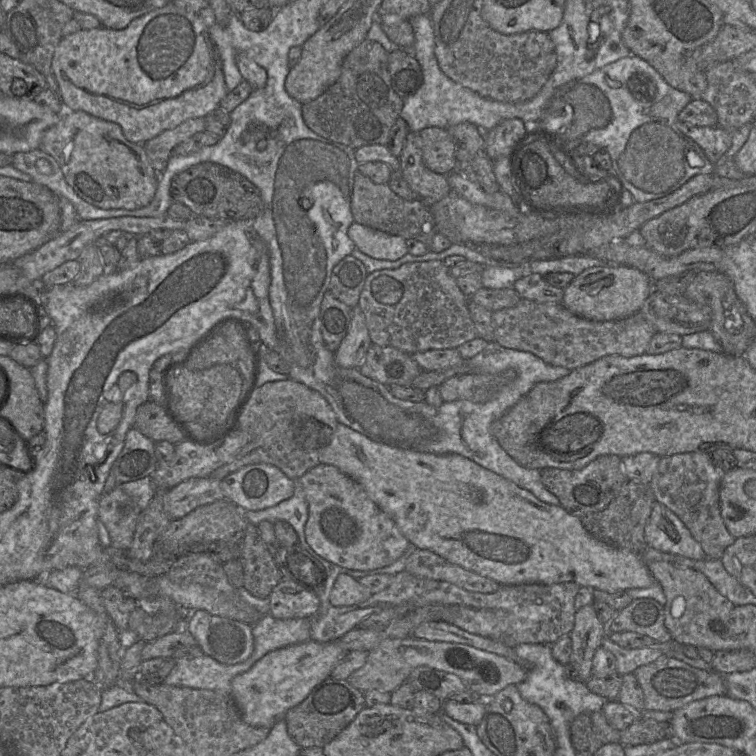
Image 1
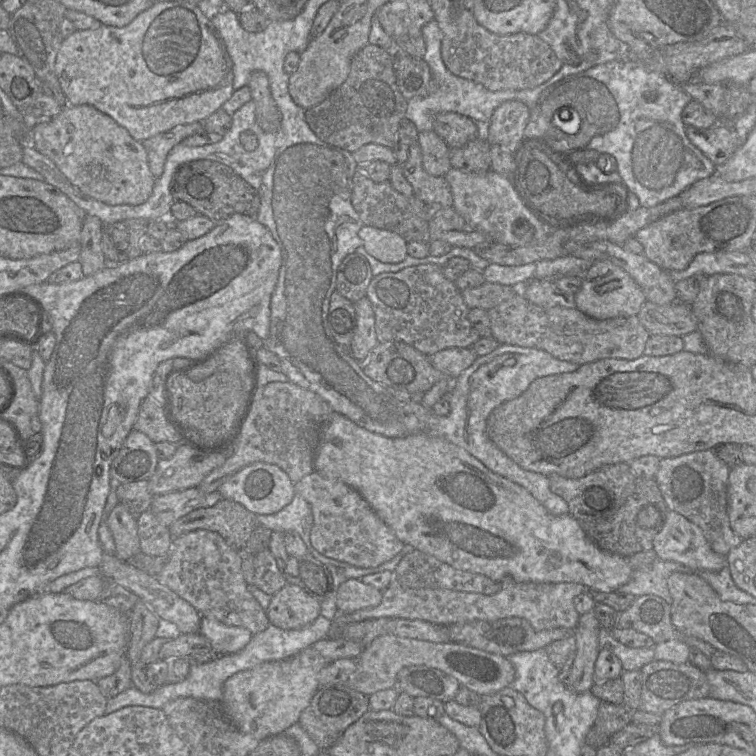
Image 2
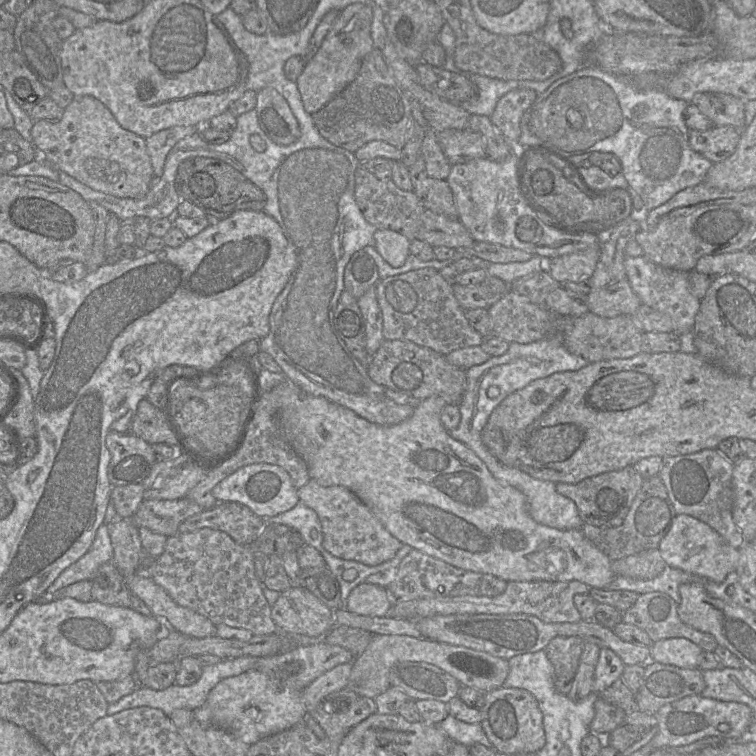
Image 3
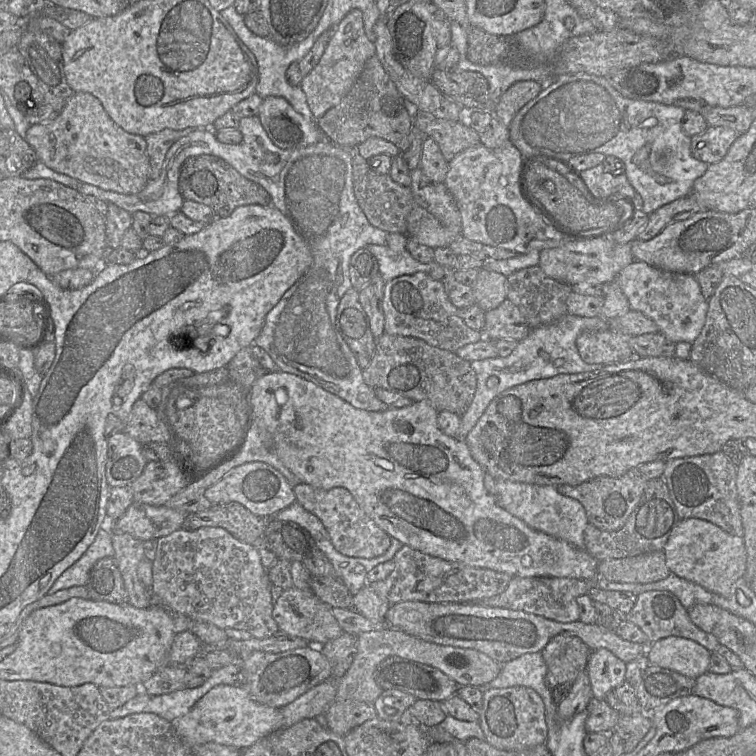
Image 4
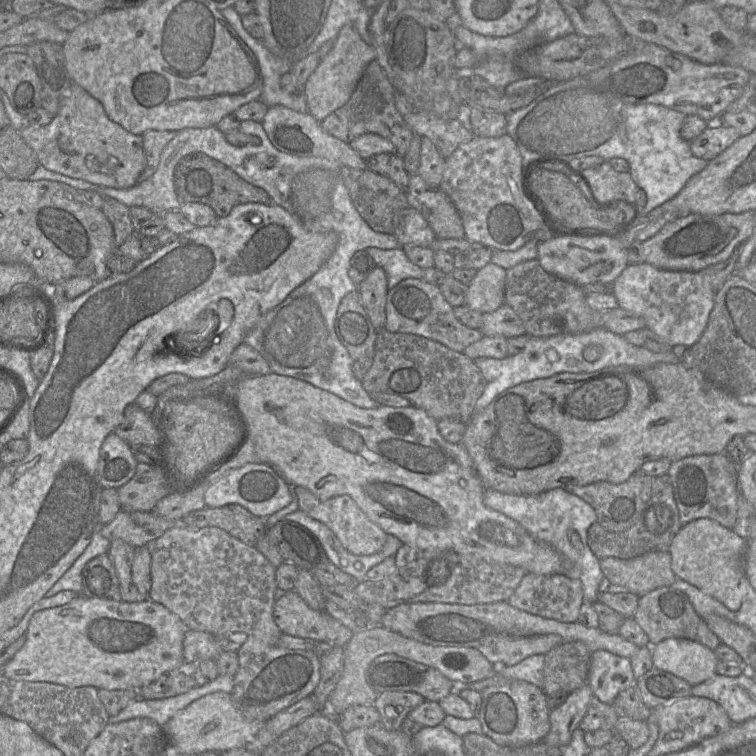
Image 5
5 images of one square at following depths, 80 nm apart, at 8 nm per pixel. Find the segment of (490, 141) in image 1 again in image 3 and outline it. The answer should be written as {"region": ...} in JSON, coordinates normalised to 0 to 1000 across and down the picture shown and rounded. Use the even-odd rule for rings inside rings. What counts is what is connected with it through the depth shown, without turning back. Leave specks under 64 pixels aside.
{"region":[[[688,118],[672,122],[659,134],[648,157],[673,189],[684,192],[689,157],[710,127],[705,119]]]}

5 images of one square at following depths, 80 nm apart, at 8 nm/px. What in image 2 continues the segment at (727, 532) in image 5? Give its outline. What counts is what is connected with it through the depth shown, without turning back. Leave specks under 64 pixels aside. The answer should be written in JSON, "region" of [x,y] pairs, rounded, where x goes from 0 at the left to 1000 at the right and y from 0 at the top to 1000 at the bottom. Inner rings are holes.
{"region":[[[884,675],[874,702],[865,710],[864,728],[872,739],[897,743],[915,754],[948,757],[960,746],[960,737],[946,731],[937,718],[930,702],[901,680]]]}

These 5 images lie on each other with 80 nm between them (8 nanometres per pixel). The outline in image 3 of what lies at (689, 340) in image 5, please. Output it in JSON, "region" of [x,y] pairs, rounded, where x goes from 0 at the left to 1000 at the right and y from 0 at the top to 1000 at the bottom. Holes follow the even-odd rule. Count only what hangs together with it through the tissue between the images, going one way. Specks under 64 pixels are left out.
{"region":[[[851,337],[844,340],[827,339],[825,354],[832,374],[849,402],[884,415],[892,425],[892,440],[896,443],[915,438],[919,418],[926,406],[926,397],[913,385],[910,360],[878,354]]]}

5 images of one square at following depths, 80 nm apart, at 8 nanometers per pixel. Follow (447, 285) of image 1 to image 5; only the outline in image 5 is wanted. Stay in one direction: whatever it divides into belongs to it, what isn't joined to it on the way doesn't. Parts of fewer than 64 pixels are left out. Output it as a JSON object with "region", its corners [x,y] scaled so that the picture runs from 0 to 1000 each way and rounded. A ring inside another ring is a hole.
{"region":[[[538,368],[515,382],[509,411],[508,434],[511,437],[520,440],[554,443],[604,466],[612,467],[618,458],[640,444],[635,437],[620,434],[603,421],[599,406],[590,398],[581,378],[558,369]]]}

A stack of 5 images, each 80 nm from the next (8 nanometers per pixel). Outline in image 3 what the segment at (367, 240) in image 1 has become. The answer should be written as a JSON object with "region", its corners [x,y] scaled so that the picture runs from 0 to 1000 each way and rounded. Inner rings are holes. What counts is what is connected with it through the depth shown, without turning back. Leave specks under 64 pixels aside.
{"region":[[[499,303],[493,325],[519,353],[532,352],[541,339],[542,317],[525,306]]]}

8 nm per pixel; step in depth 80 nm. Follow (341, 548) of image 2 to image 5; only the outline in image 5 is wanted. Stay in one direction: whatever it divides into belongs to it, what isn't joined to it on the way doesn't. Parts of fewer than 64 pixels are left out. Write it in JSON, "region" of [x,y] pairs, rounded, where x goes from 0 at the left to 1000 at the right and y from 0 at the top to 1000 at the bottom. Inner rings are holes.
{"region":[[[397,643],[388,646],[386,649],[393,657],[396,673],[433,696],[460,730],[468,734],[492,734],[507,725],[512,705],[493,692],[463,656],[450,655],[425,661],[405,646]]]}

